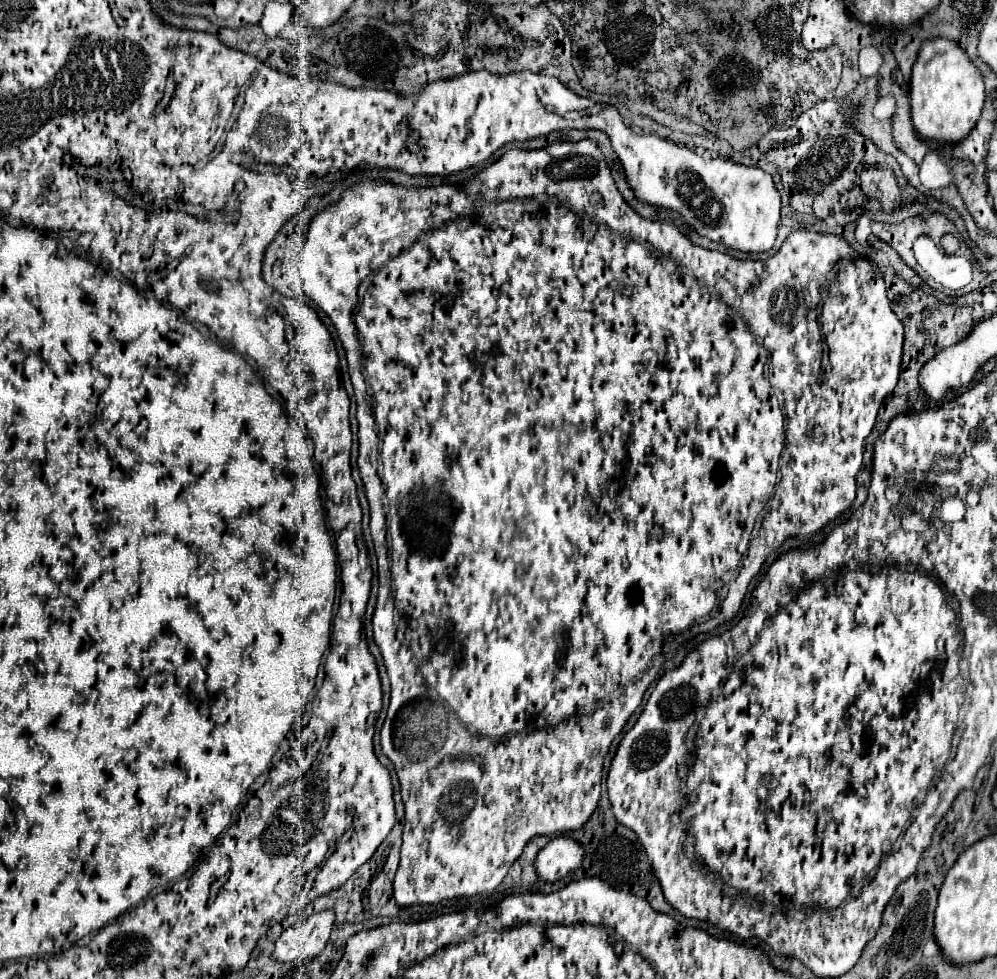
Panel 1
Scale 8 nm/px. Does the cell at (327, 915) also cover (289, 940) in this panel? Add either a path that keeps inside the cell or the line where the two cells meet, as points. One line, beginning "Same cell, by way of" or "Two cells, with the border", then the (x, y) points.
Same cell, by way of (311, 923)

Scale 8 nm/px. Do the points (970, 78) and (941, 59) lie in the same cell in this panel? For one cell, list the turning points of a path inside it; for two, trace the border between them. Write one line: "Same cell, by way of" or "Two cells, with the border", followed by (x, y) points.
Same cell, by way of (943, 72)

